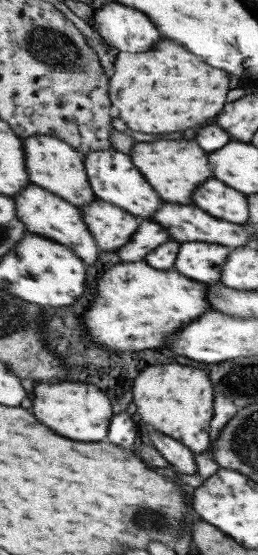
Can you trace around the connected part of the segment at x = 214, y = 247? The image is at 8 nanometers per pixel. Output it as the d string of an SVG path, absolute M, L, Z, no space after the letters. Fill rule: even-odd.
M184 242L180 244L175 268L181 274L203 282L205 285L221 282L222 270L232 249L209 242Z

